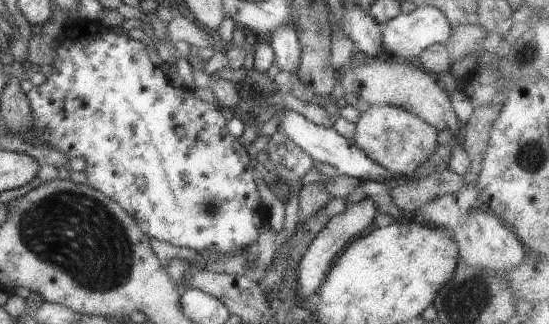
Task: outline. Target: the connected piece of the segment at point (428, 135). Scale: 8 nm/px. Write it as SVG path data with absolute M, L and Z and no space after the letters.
M375 105L360 113L355 123L356 132L353 143L365 151L369 159L377 165L389 169L398 176L412 175L436 151L437 129L425 123L419 116L413 115L403 107L395 105Z

